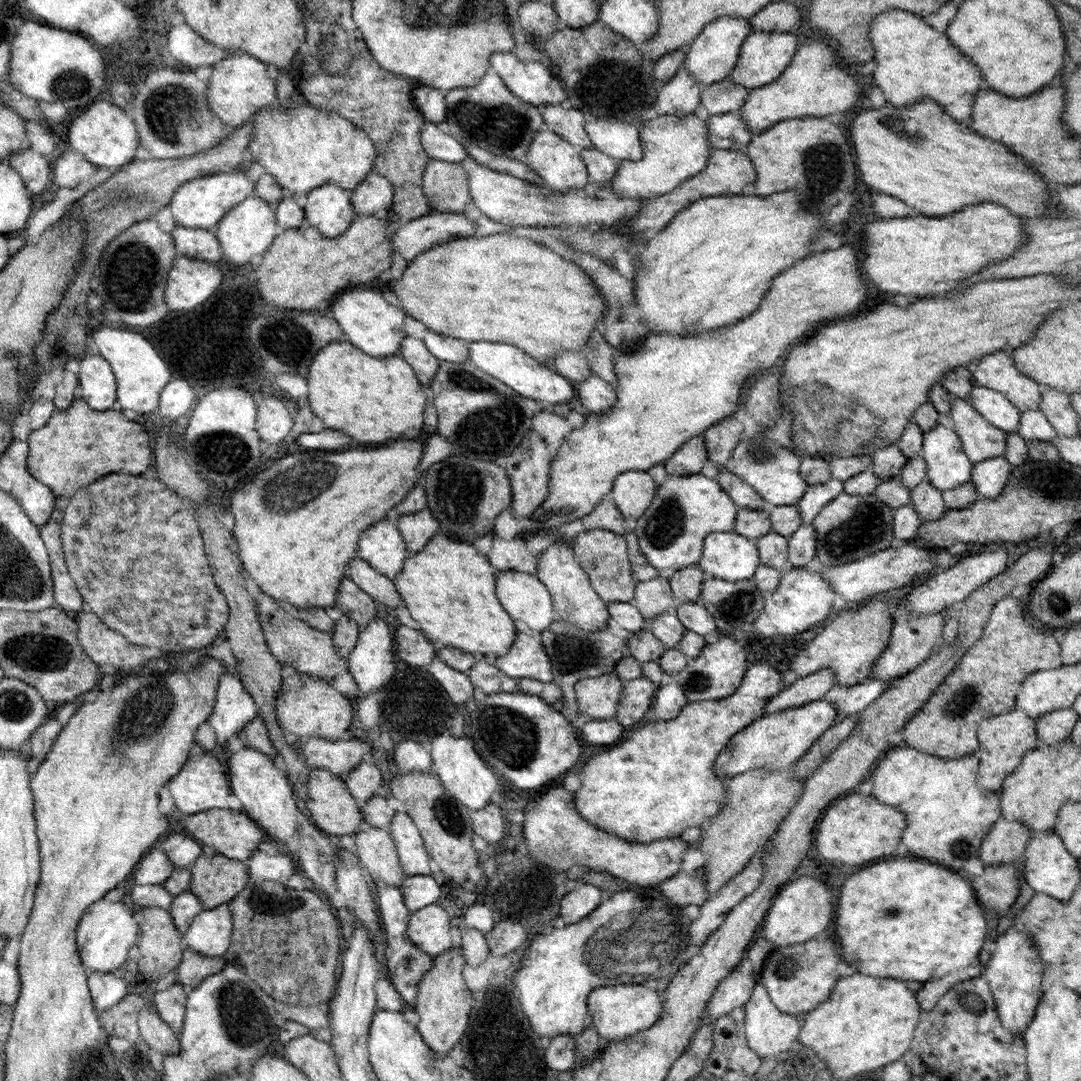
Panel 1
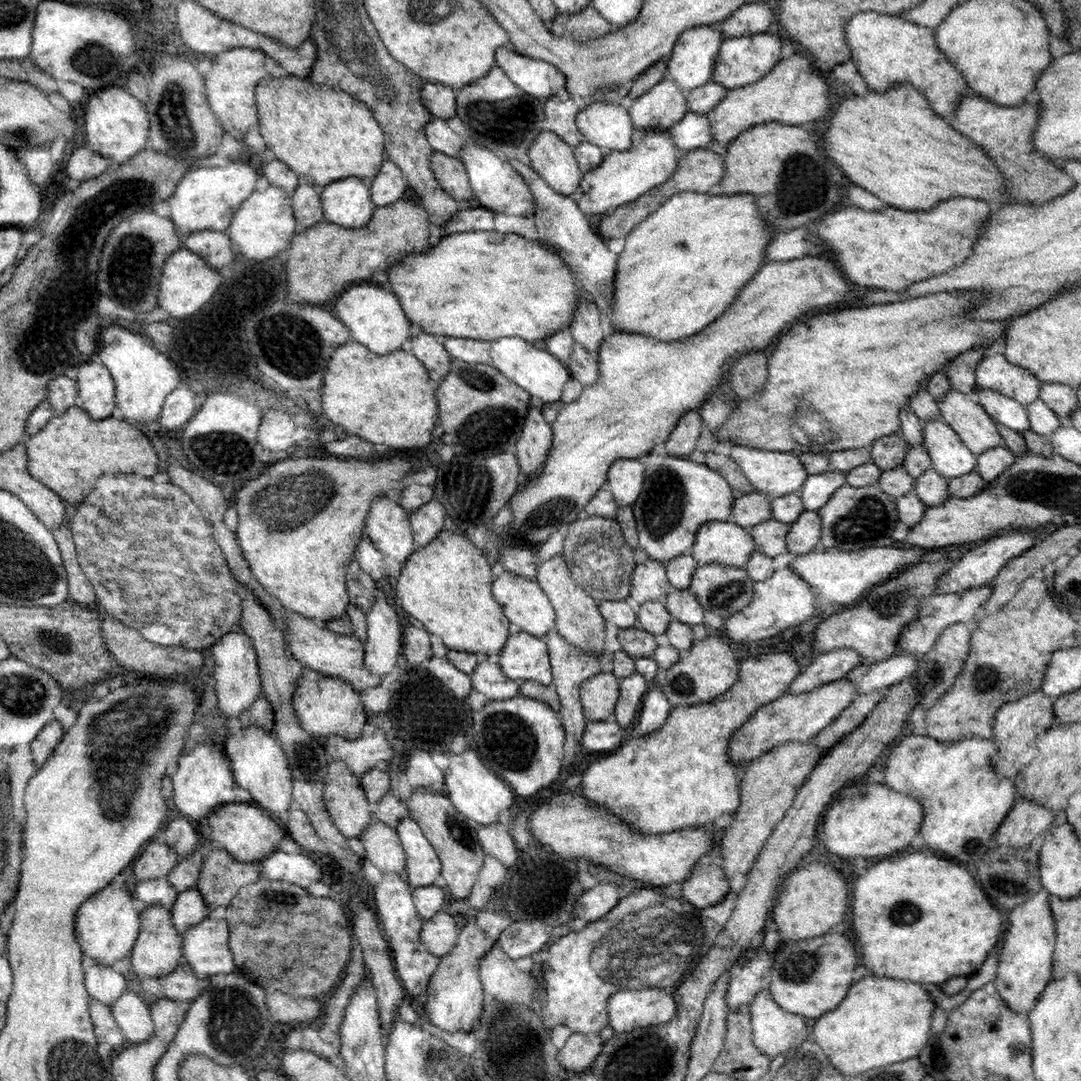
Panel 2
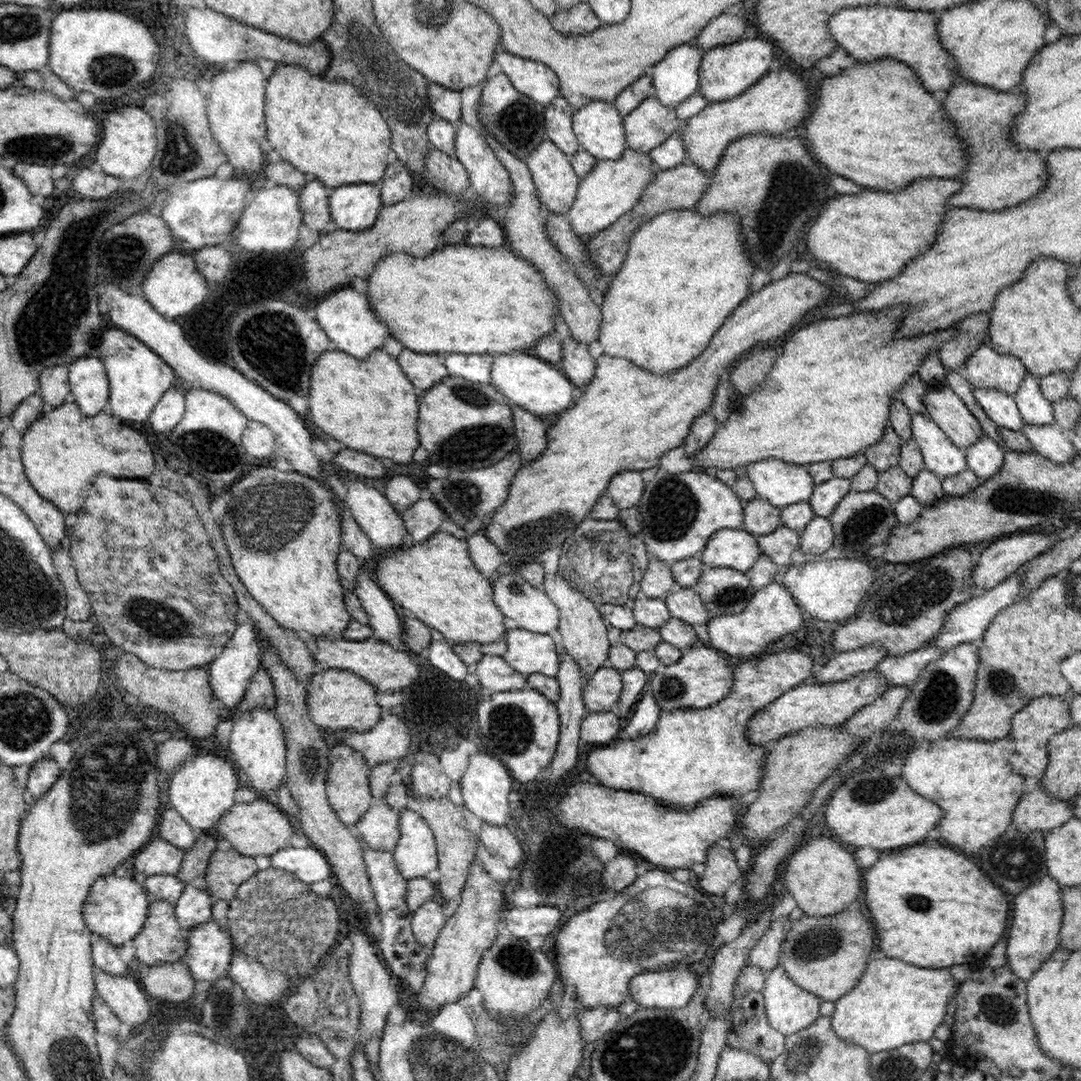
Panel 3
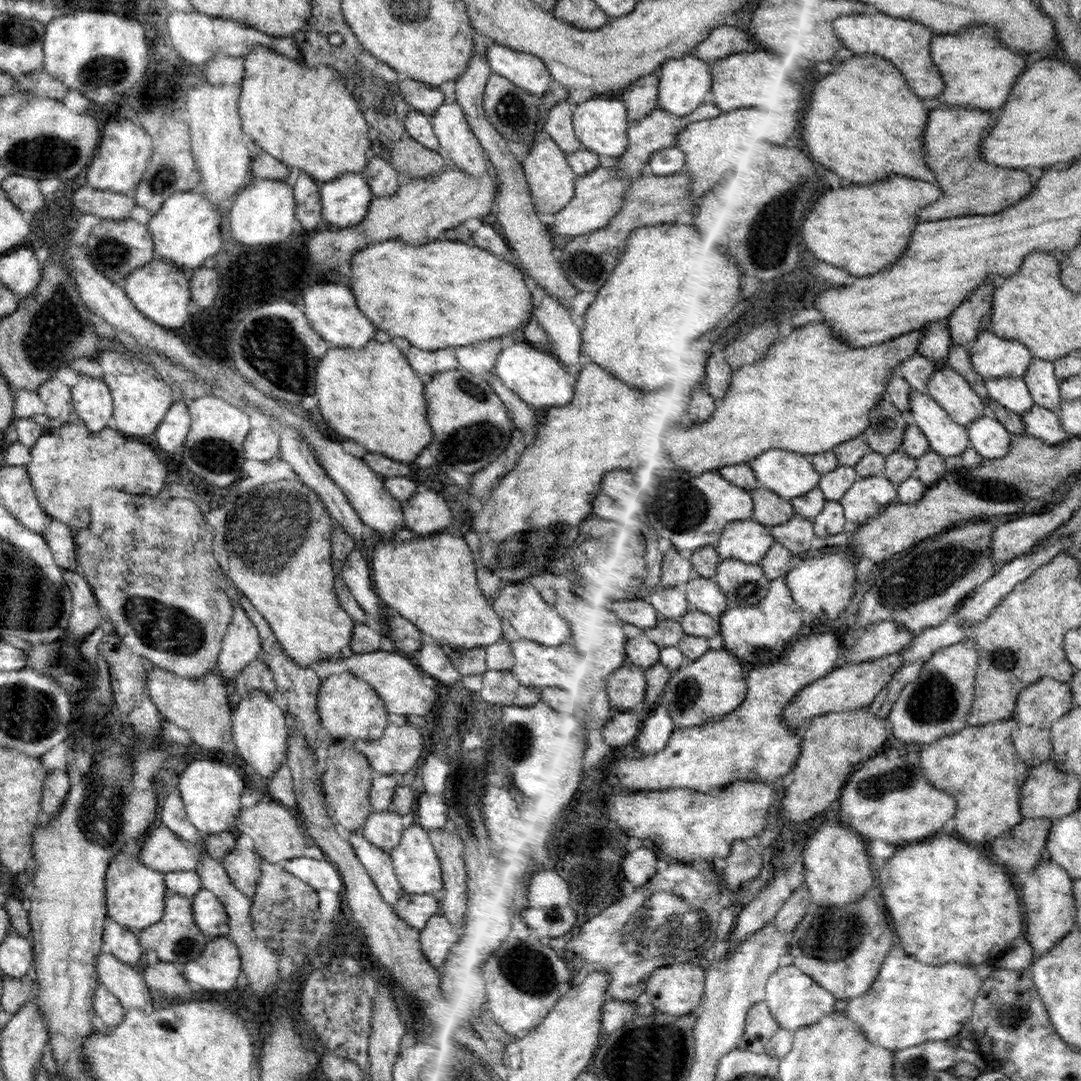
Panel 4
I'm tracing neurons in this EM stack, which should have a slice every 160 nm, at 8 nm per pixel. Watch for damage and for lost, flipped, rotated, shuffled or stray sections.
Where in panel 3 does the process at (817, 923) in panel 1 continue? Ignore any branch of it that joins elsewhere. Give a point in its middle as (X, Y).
(822, 877)

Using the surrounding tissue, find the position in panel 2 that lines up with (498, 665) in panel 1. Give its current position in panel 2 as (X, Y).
(495, 667)

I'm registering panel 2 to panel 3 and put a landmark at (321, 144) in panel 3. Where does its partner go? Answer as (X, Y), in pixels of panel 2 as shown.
(313, 136)

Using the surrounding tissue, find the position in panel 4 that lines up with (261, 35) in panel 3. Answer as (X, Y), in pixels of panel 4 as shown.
(238, 40)

